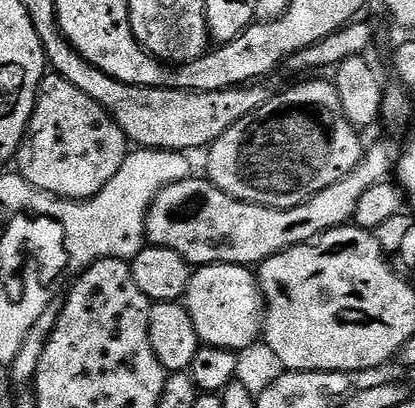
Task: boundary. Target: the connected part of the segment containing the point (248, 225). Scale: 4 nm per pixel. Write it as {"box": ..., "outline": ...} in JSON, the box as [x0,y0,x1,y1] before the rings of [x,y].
{"box":[145,144,399,266],"outline":[[[373,144],[364,149],[359,166],[351,170],[339,182],[327,186],[327,190],[319,190],[311,198],[304,200],[299,206],[290,208],[268,208],[262,204],[246,204],[235,199],[231,194],[221,192],[208,178],[190,178],[183,182],[167,185],[151,202],[149,213],[145,216],[145,238],[149,244],[163,246],[167,250],[175,250],[175,254],[183,254],[190,266],[202,264],[244,264],[259,266],[267,258],[287,250],[291,246],[299,246],[319,234],[342,224],[350,223],[355,214],[355,206],[359,206],[359,198],[364,191],[376,184],[386,183],[394,175],[399,155],[398,145]]]}

